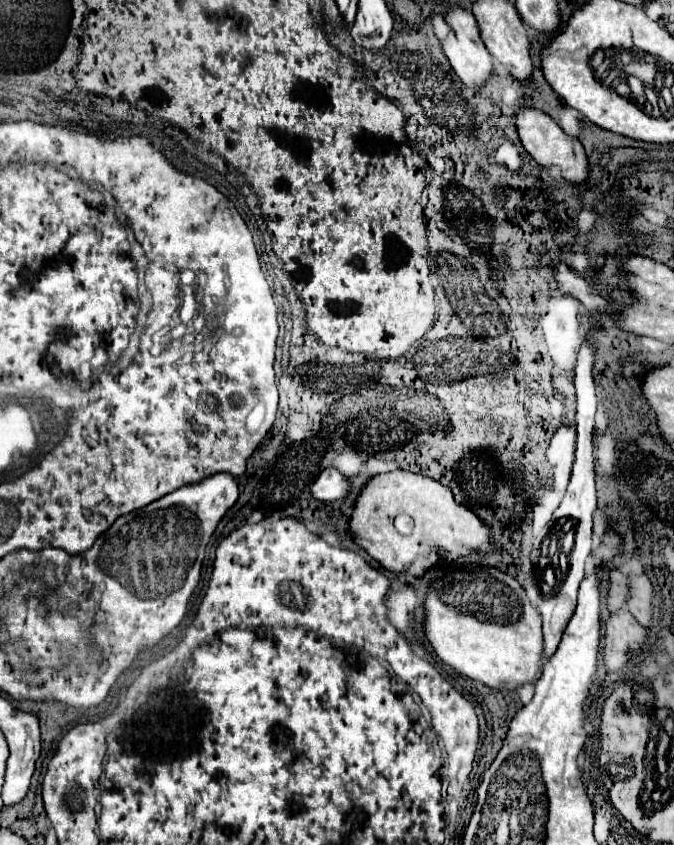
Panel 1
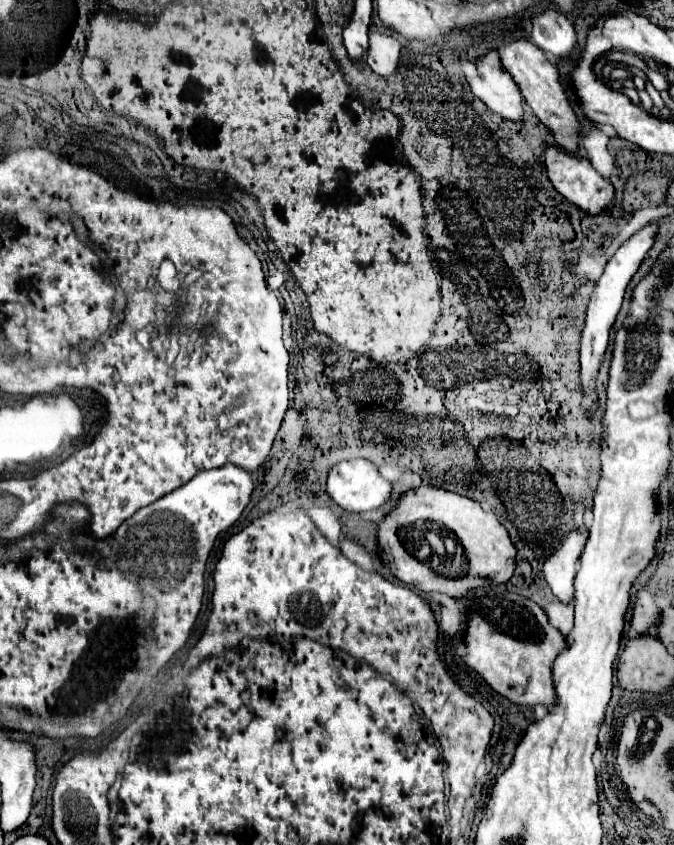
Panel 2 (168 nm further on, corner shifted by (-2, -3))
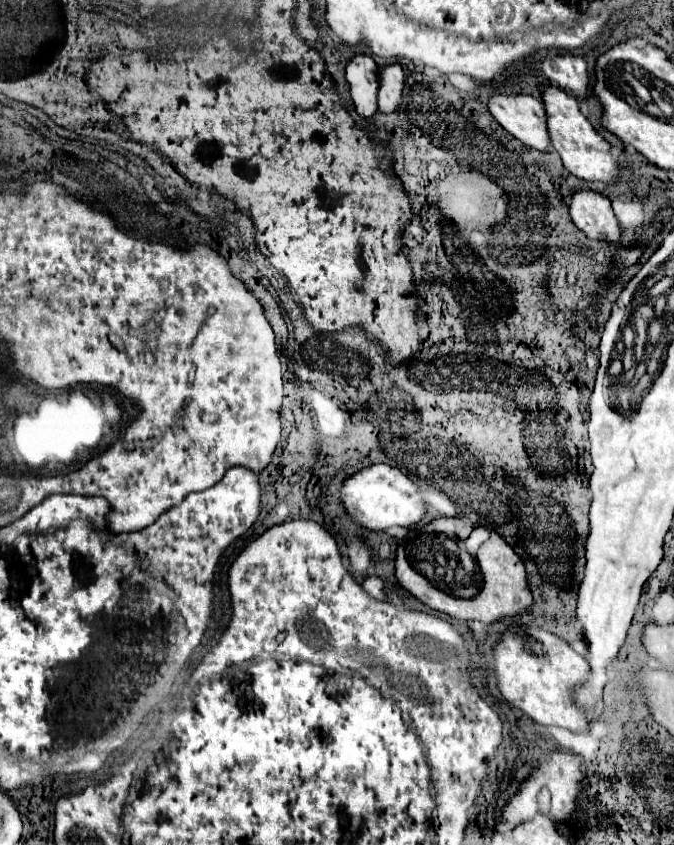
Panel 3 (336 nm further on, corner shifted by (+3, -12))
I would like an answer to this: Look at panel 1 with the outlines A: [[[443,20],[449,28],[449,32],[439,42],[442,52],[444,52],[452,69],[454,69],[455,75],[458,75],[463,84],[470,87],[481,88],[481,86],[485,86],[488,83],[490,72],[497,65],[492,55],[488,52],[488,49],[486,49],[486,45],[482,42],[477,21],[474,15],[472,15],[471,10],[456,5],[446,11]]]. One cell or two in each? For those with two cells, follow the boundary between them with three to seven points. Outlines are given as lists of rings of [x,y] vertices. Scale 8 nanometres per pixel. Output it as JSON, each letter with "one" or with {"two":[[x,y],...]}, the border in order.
{"A":"one"}

